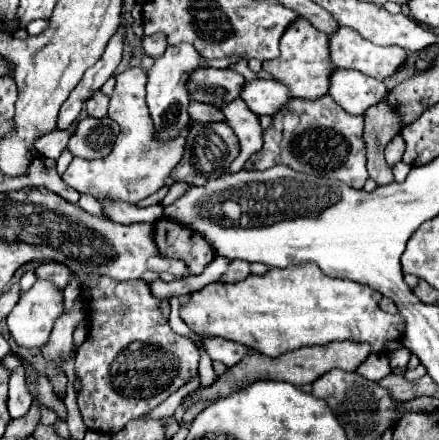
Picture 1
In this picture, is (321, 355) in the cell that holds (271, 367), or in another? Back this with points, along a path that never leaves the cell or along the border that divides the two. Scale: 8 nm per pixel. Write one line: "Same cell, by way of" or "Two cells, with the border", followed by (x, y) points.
Same cell, by way of (296, 356)

